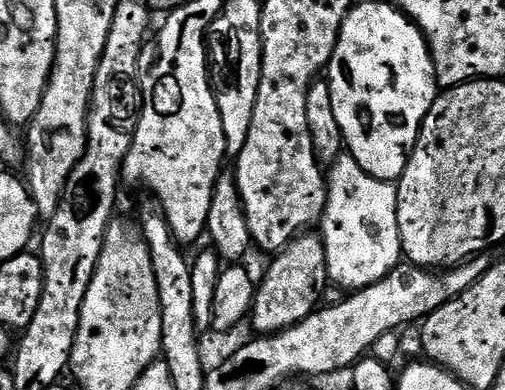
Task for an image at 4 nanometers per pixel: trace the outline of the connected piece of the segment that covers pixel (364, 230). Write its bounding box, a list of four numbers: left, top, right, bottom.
[318,154,402,290]

